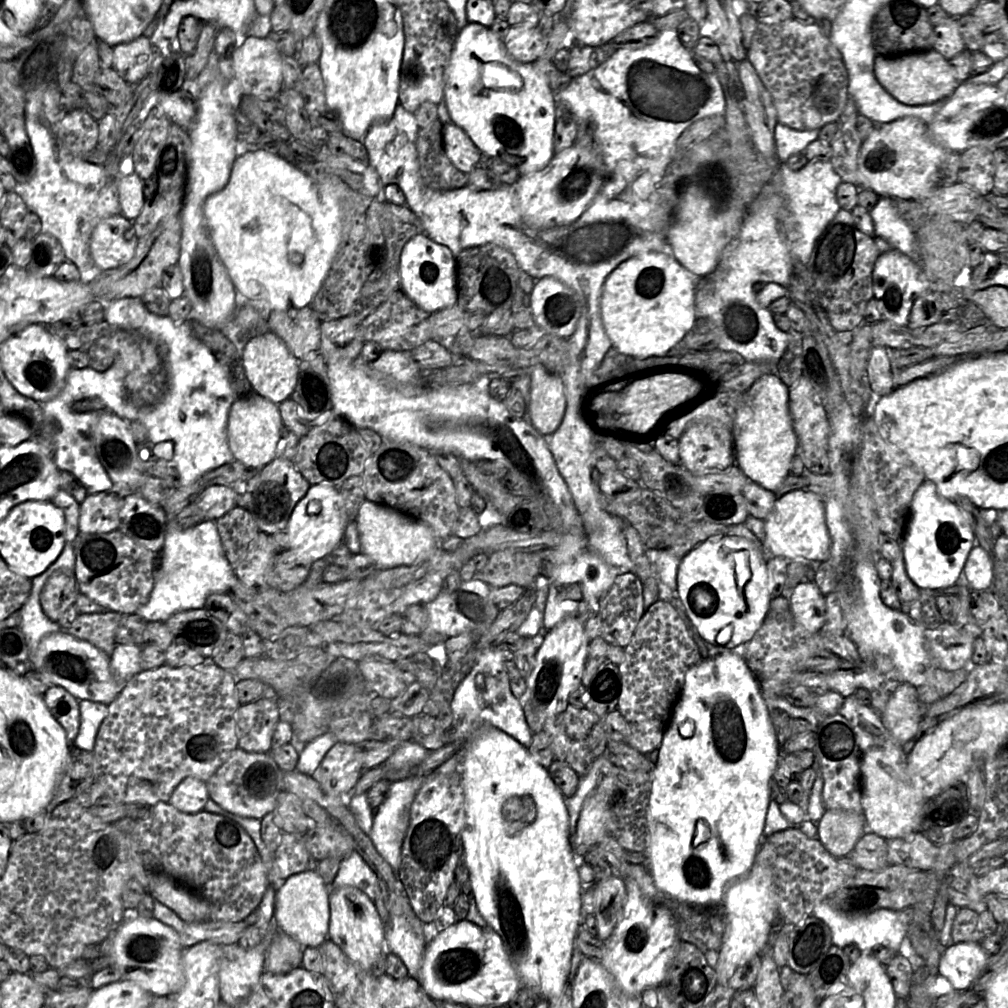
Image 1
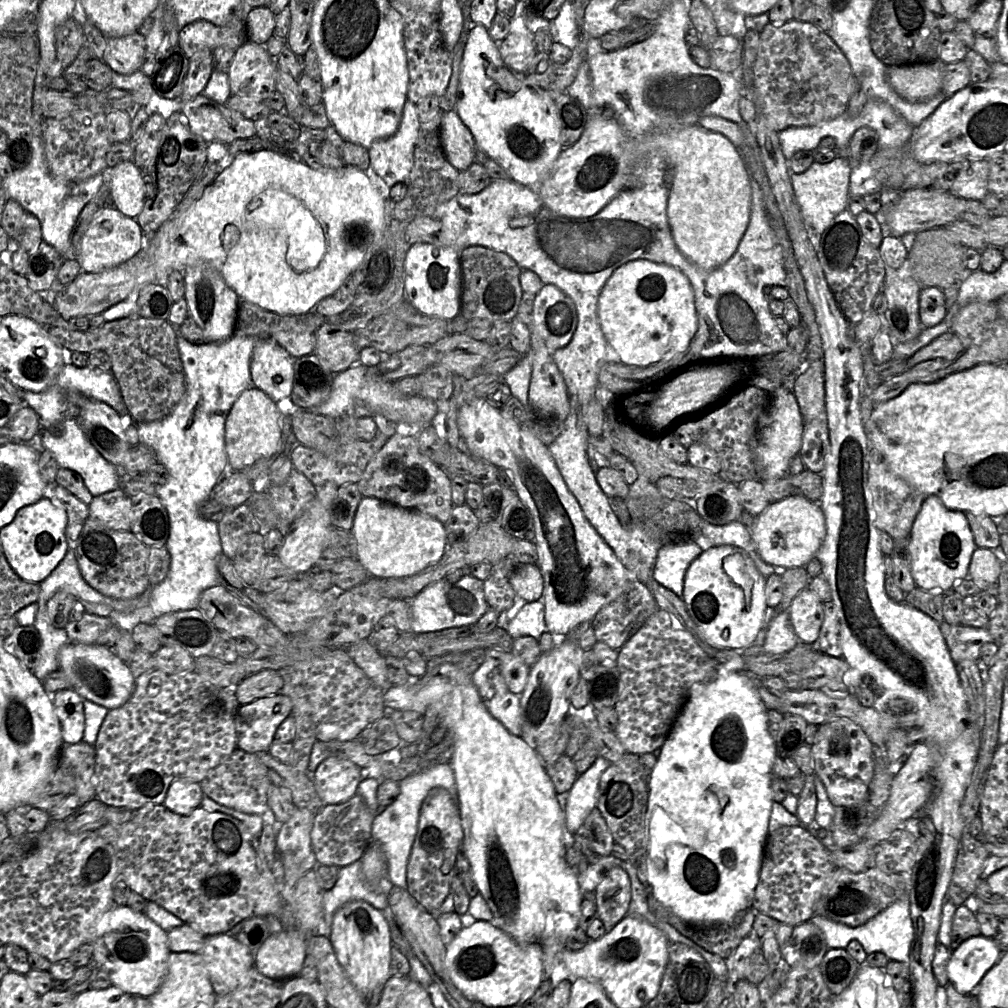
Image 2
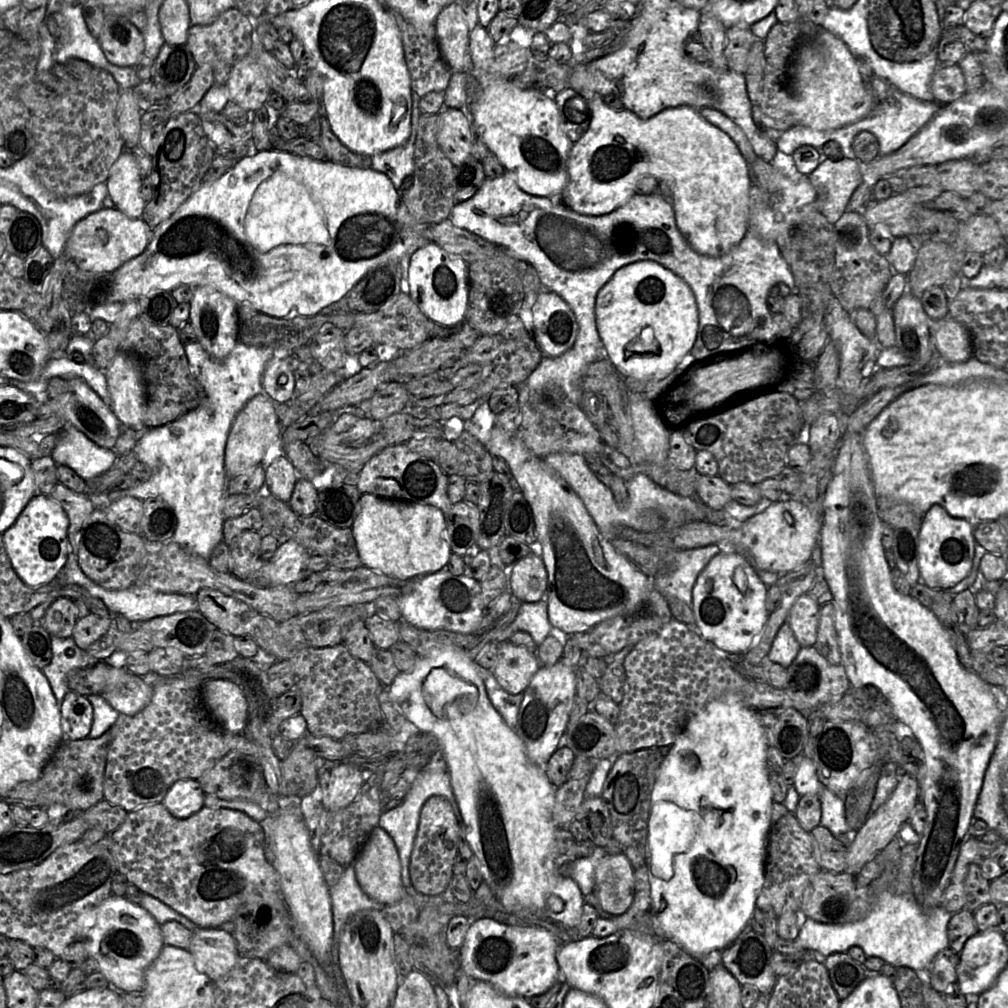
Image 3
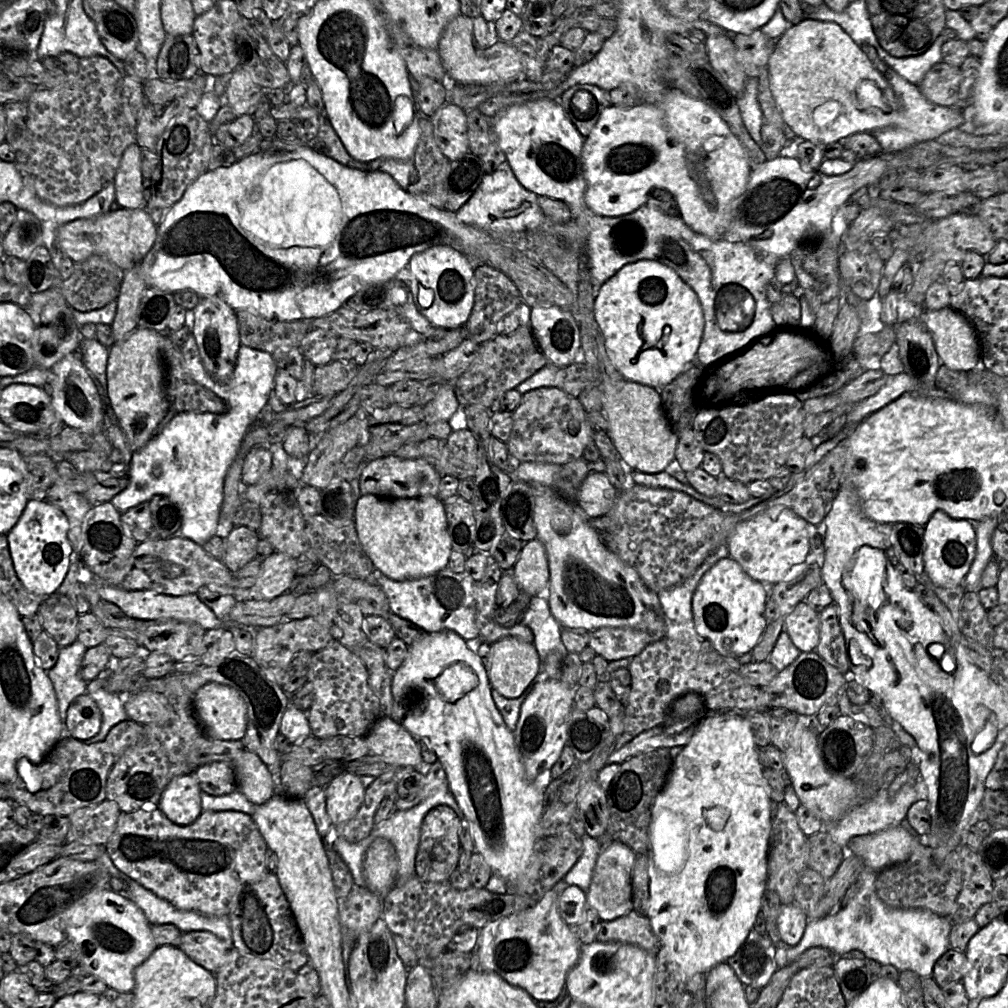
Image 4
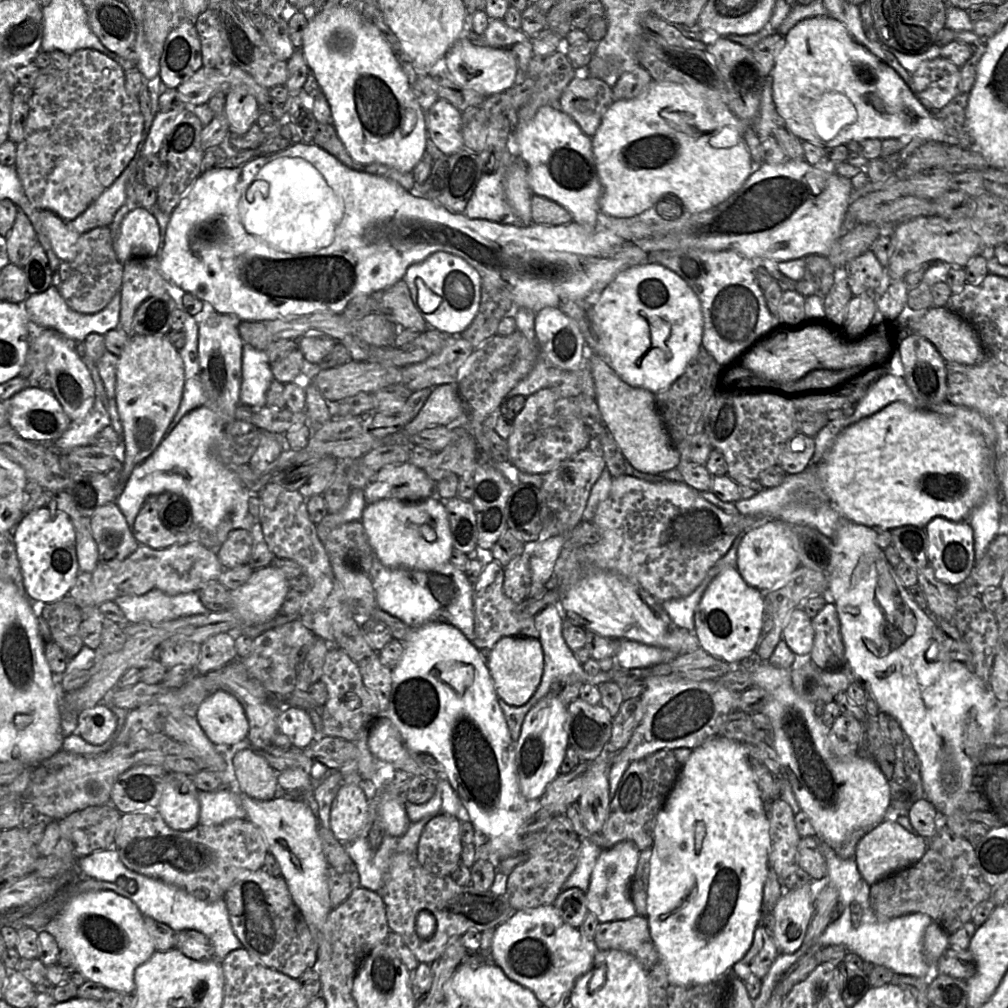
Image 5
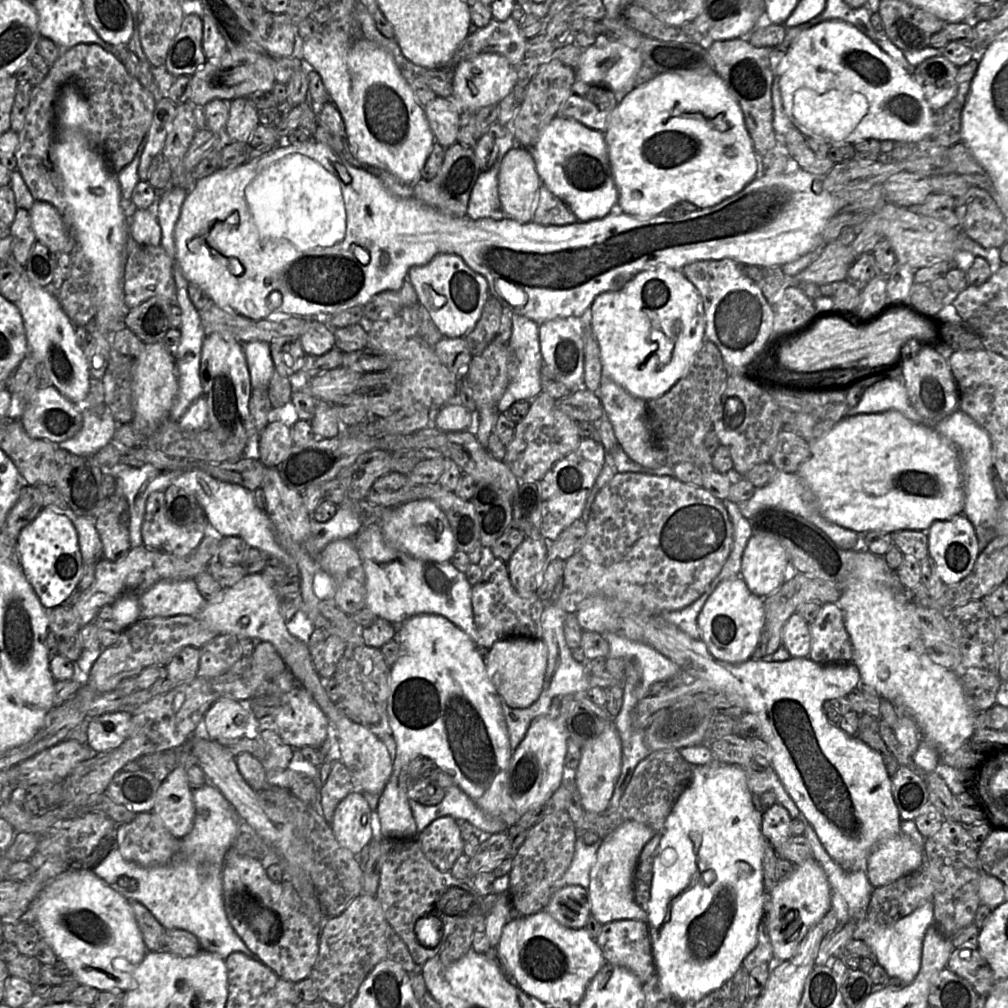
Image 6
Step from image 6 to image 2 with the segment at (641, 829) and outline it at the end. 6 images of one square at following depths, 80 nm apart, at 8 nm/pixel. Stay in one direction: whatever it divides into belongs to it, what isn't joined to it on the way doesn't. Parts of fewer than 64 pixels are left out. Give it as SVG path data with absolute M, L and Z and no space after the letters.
M620 867L611 868L596 887L597 916L607 931L627 914L632 898L631 881Z

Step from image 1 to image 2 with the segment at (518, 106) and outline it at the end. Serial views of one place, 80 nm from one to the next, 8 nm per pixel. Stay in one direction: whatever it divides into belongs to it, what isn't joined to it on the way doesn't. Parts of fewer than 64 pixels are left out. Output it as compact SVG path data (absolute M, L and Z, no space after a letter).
M482 25L472 26L464 49L459 82L459 97L455 110L471 131L476 145L497 161L514 182L529 188L545 180L562 151L560 122L555 99L542 87L532 83L523 72L509 68L502 60L498 43Z

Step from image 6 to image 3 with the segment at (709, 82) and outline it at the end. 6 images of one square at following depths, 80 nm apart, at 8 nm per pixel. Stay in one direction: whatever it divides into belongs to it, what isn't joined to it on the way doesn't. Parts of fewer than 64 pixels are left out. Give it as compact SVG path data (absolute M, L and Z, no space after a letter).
M594 93L592 102L592 118L586 133L577 140L570 151L567 168L568 181L560 195L560 203L578 214L585 216L601 216L613 212L624 205L634 194L637 193L637 183L644 176L652 176L659 182L666 182L673 192L672 208L678 229L684 235L689 244L700 254L710 257L720 257L731 251L745 236L749 228L749 199L750 199L750 177L749 165L740 153L737 145L731 137L718 127L705 120L699 112L690 106L678 106L667 108L662 112L643 119L632 111L624 108L614 110L608 107L603 100L603 96Z

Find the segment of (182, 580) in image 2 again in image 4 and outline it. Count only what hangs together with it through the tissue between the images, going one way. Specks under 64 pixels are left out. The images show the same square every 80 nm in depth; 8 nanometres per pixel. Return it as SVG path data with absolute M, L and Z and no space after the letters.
M187 311L184 326L189 328L191 334L180 349L184 368L195 382L223 399L227 403L228 410L224 414L206 412L176 414L158 436L154 436L141 450L132 455L130 483L112 498L111 503L123 513L149 501L155 495L165 495L182 511L183 523L177 536L203 546L211 537L217 535L225 476L245 434L260 419L261 411L267 409L277 367L270 353L242 344L232 379L225 384L216 382L206 372L201 362L193 335L193 324L193 311Z

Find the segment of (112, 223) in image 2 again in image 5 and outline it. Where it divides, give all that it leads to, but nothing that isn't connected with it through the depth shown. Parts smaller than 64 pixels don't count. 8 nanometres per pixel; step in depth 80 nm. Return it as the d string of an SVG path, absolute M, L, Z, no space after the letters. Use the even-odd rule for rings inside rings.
M136 207L124 216L113 249L124 264L131 258L157 255L160 238L160 227L153 211ZM40 210L40 222L58 258L71 263L77 256L80 233L49 210Z

